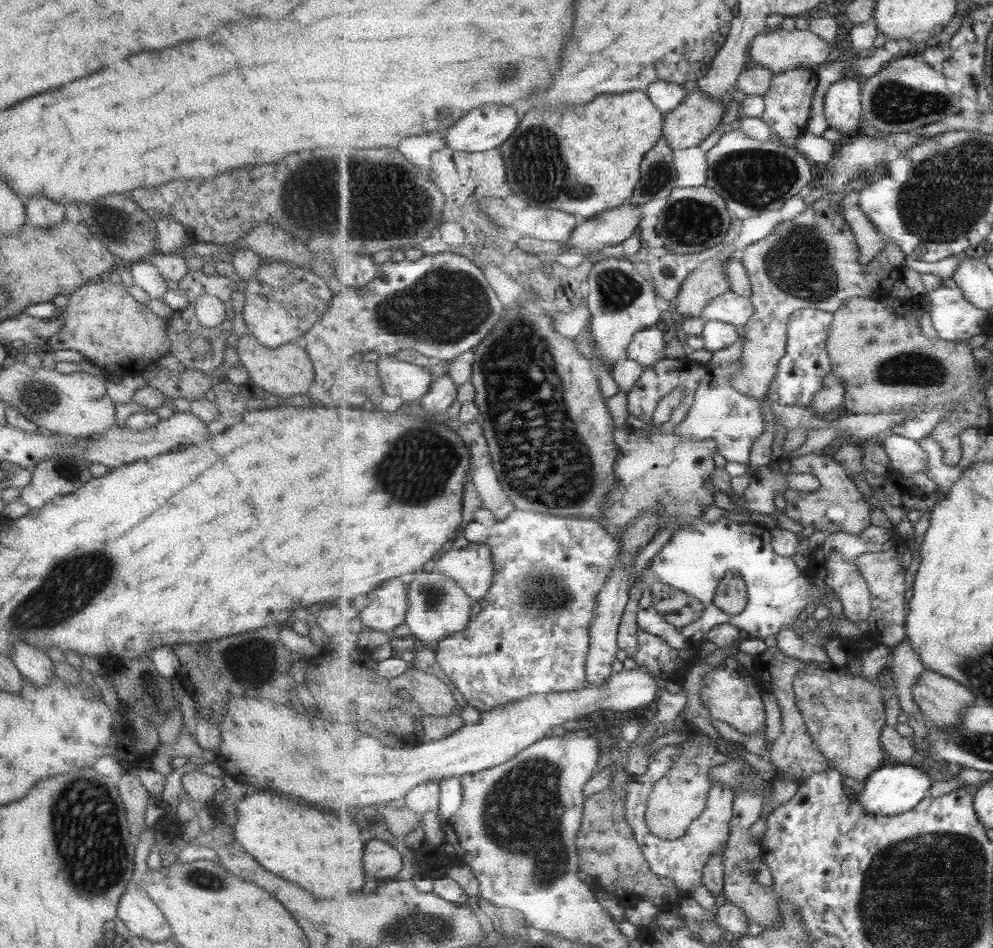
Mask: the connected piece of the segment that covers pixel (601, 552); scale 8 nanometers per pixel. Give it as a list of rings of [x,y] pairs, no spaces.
[[[515,508],[503,521],[491,526],[471,522],[461,534],[470,542],[485,542],[493,550],[495,581],[490,592],[475,602],[467,628],[438,642],[435,659],[446,679],[463,692],[469,705],[481,712],[525,699],[531,694],[561,693],[589,687],[586,666],[591,625],[599,592],[613,569],[617,570],[621,565],[621,540],[611,536],[597,519],[563,518]]]

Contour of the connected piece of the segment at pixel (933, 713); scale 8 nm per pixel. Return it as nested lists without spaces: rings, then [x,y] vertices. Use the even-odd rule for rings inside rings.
[[[927,668],[913,685],[913,696],[924,716],[939,729],[955,729],[967,707],[975,705],[975,694],[969,688]]]

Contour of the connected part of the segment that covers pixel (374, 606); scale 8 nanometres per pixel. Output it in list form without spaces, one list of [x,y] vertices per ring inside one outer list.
[[[399,577],[371,591],[359,605],[359,619],[370,630],[390,633],[406,623],[410,603],[408,590]]]

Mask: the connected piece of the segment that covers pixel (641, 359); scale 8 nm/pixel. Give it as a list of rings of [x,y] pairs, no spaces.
[[[657,325],[637,332],[625,358],[637,362],[646,370],[654,368],[665,357],[665,333]]]

